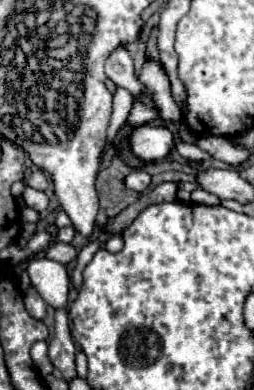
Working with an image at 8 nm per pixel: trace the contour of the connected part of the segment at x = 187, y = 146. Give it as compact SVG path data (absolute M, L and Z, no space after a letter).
M179 142L175 148L177 148L177 154L183 156L185 160L203 160L203 158L209 158L209 154L199 150L197 144L193 144L193 142Z

